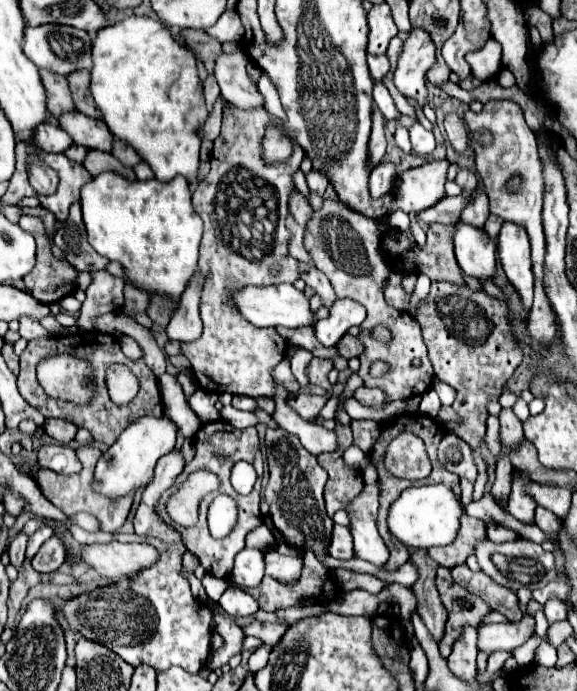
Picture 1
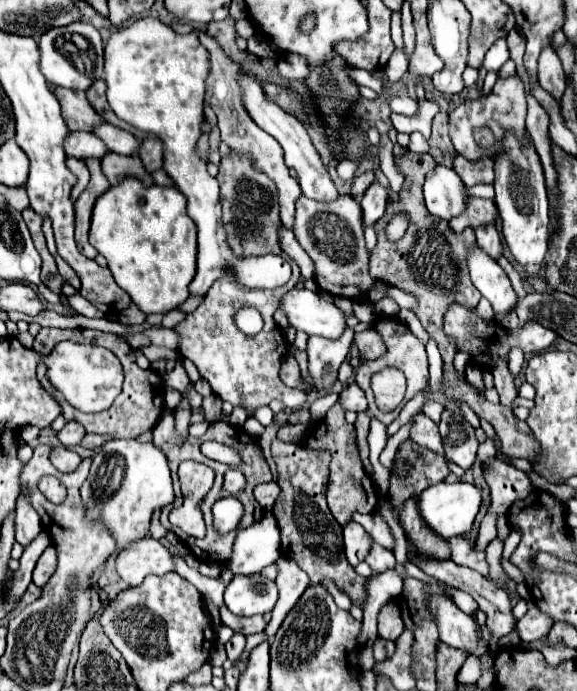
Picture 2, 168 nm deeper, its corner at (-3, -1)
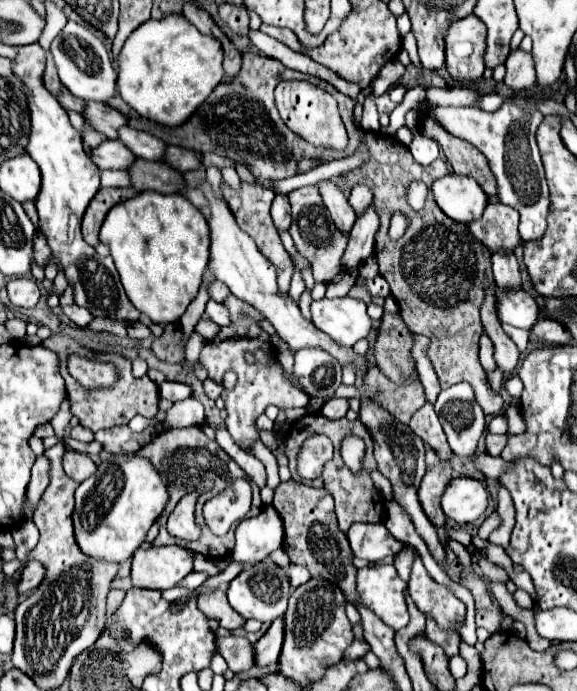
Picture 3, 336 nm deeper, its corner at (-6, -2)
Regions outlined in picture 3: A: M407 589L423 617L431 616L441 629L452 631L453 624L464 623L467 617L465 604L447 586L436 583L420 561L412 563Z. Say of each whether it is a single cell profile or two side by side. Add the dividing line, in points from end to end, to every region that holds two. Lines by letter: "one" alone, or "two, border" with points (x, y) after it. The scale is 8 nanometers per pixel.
A: one

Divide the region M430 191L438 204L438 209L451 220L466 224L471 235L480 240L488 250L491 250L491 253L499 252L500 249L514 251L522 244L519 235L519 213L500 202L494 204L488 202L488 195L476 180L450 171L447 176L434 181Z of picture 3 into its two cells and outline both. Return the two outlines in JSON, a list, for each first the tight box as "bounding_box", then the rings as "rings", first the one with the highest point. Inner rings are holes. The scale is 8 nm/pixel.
[{"bounding_box":[430,171,489,225],"rings":[[[454,171],[434,181],[430,191],[438,209],[461,224],[468,225],[481,219],[489,203],[488,195],[476,180],[457,175]]]},{"bounding_box":[467,202,522,253],"rings":[[[489,202],[481,219],[468,223],[467,228],[491,253],[499,252],[500,249],[514,251],[522,244],[519,213],[500,202]]]}]

